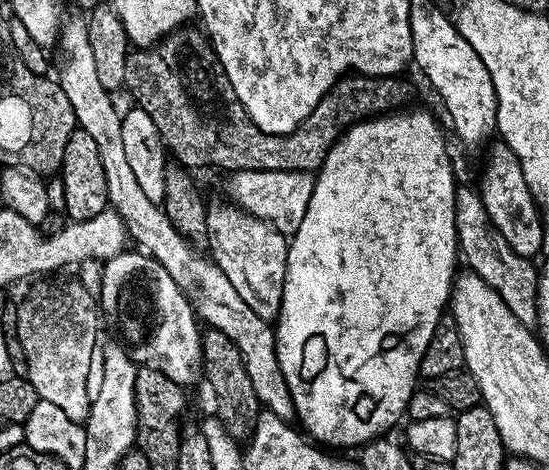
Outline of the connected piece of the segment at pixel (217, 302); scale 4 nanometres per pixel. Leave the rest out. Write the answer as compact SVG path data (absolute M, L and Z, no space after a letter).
M79 18L71 19L68 23L66 20L62 24L61 47L63 43L63 55L67 60L63 63L63 72L57 75L57 82L62 85L65 97L69 97L69 105L73 105L78 130L89 133L89 137L93 137L93 142L97 145L97 153L101 153L101 165L105 165L105 185L107 186L110 206L127 224L127 233L133 240L134 246L143 254L157 260L165 269L165 273L169 273L169 277L173 277L173 281L177 281L177 285L185 293L187 300L191 302L191 308L195 310L196 316L207 327L221 329L221 333L225 333L225 337L229 337L229 341L233 341L233 345L237 345L237 349L245 361L245 373L249 373L249 382L253 384L258 404L282 419L294 420L295 406L292 394L289 393L289 385L285 385L285 373L281 373L281 365L277 361L274 326L268 320L257 317L257 313L253 313L253 309L249 309L249 305L245 305L245 301L238 295L237 289L233 289L229 277L225 277L225 273L221 273L221 269L215 264L214 259L206 254L203 254L204 256L198 255L195 252L198 250L169 221L162 206L149 201L149 197L145 197L145 193L141 193L141 185L137 185L137 177L133 177L133 169L129 169L129 161L125 161L125 145L121 142L120 108L117 109L111 104L112 96L101 85L101 81L97 77L97 68L93 62L93 49L89 46L87 21L86 18Z

